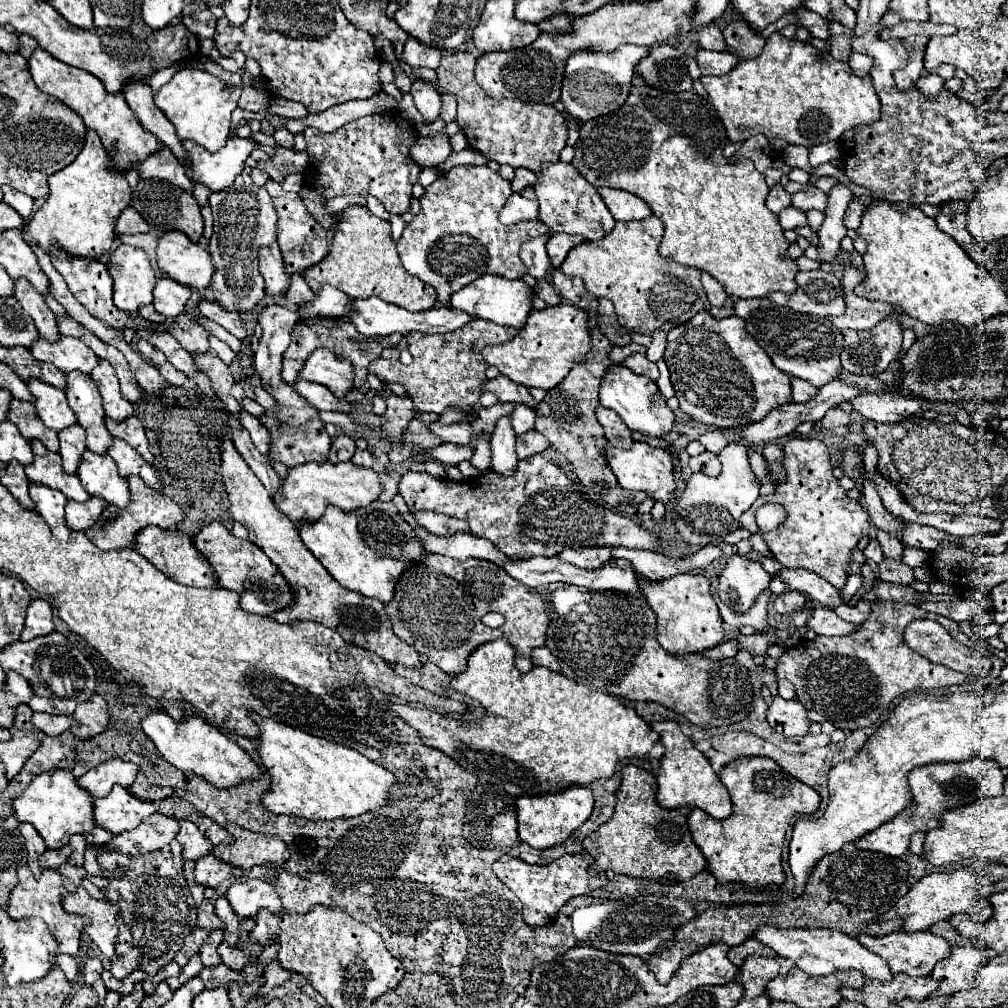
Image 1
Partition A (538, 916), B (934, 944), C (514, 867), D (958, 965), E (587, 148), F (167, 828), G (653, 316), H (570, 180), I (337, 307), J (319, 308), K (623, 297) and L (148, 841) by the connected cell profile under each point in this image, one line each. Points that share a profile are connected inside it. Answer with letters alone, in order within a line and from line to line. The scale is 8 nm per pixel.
A C
B
D
E
F L
G K
H
I J

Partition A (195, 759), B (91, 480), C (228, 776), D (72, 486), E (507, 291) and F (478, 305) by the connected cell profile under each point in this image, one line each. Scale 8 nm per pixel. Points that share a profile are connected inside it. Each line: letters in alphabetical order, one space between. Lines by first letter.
A C
B
D
E F

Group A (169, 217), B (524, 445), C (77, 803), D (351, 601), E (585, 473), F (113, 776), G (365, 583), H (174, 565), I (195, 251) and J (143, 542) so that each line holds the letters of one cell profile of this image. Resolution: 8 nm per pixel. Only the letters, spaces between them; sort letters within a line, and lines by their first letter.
A
B
C
D
E
F
G
H J
I

